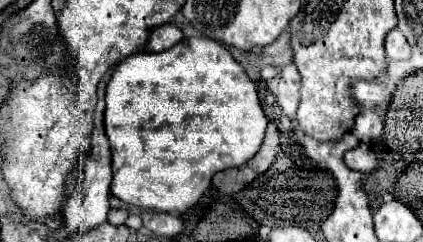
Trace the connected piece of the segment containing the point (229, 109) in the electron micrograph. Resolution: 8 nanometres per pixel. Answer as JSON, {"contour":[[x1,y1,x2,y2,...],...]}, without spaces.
{"contour":[[192,37,163,52,137,52,121,60,107,82,105,124,111,144,111,194,129,206,183,214,209,190,215,172,243,166,257,154,267,118,241,64,214,39]]}

